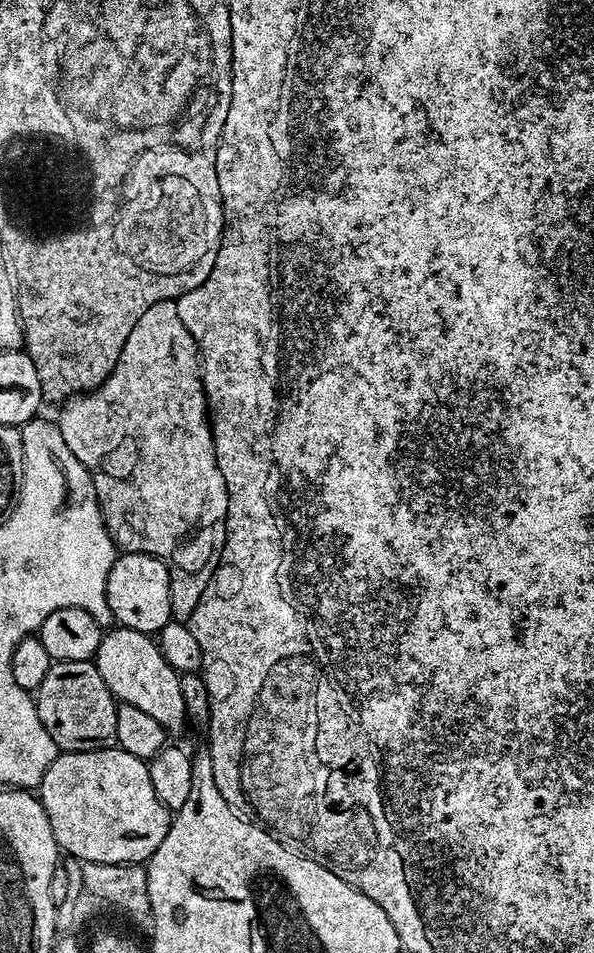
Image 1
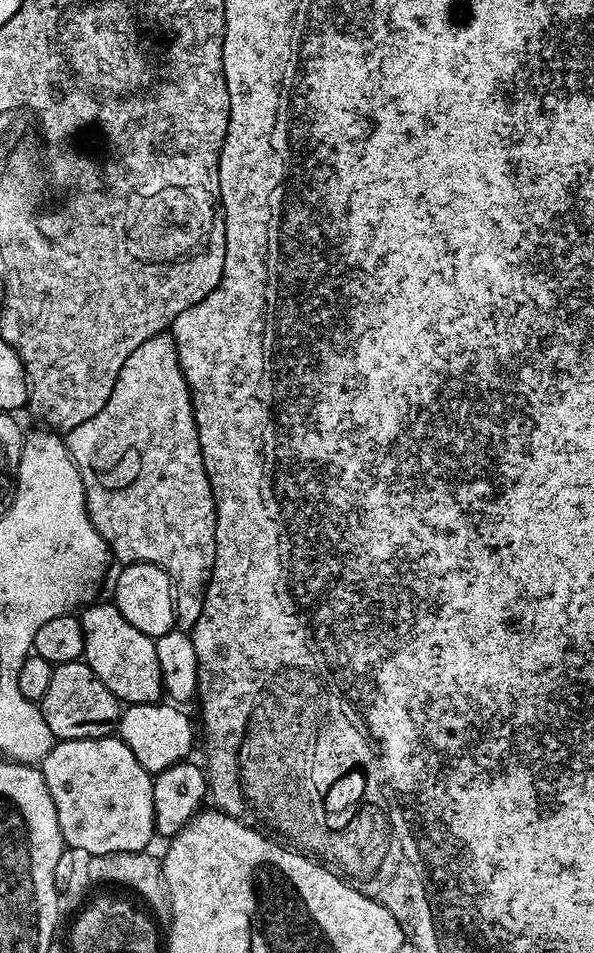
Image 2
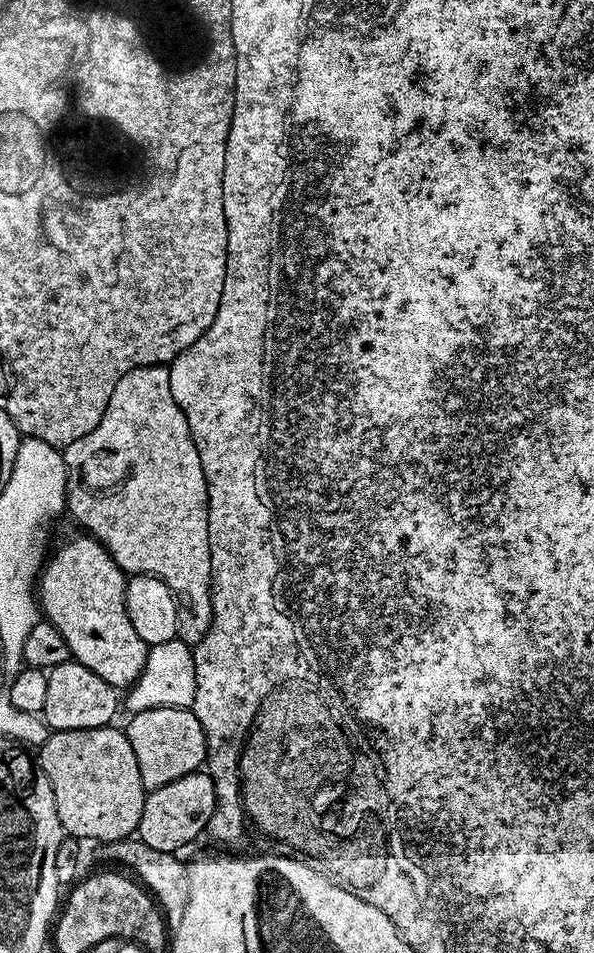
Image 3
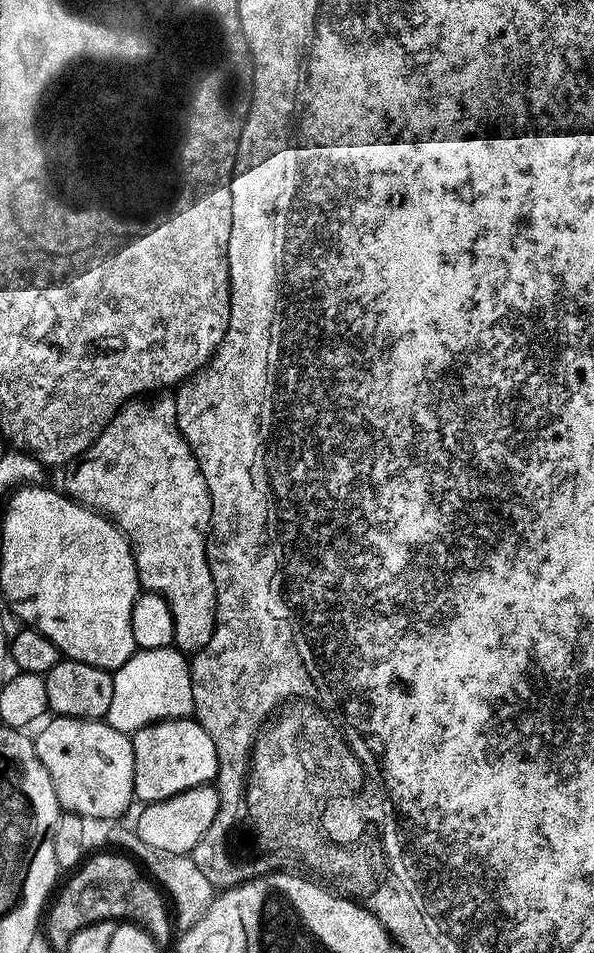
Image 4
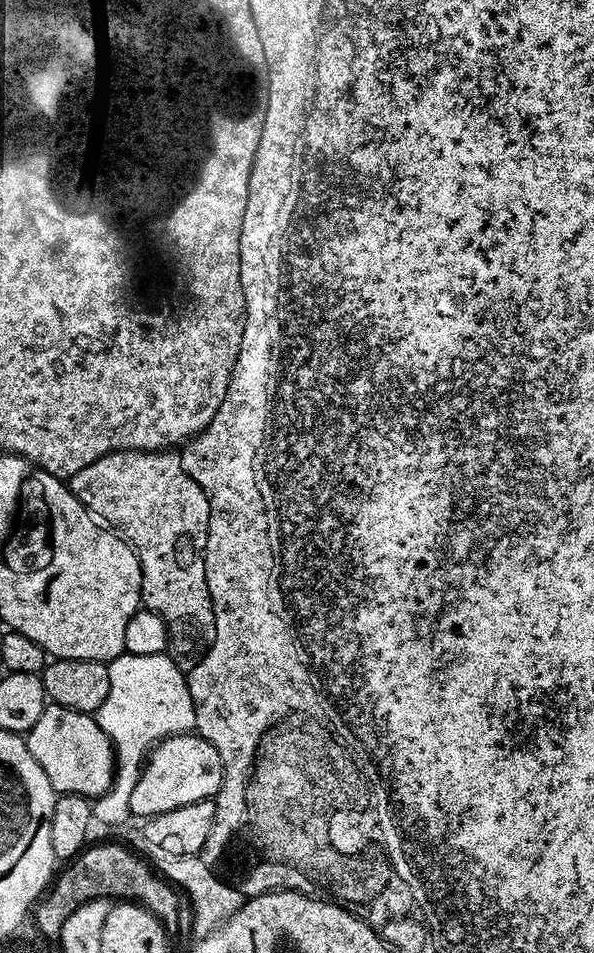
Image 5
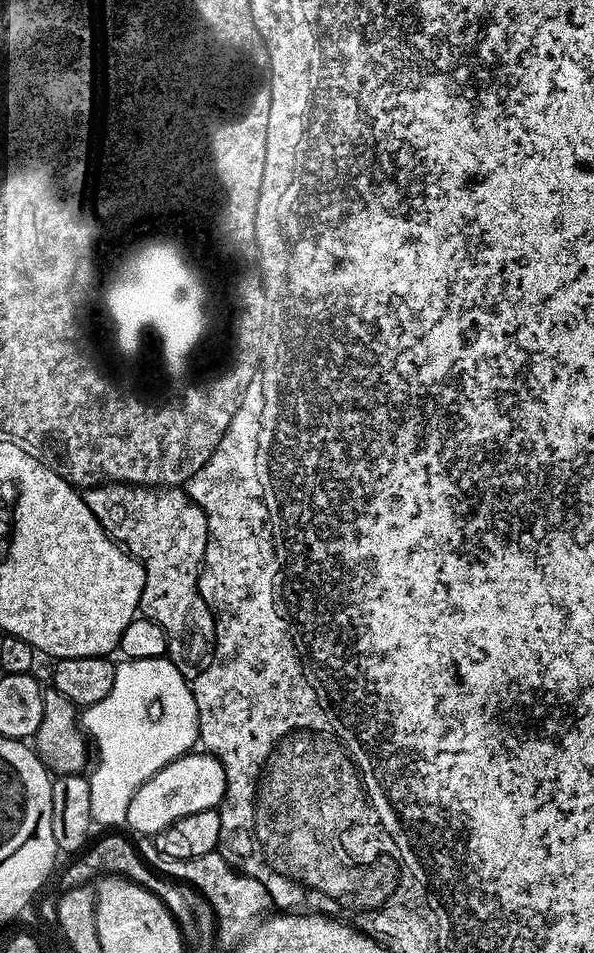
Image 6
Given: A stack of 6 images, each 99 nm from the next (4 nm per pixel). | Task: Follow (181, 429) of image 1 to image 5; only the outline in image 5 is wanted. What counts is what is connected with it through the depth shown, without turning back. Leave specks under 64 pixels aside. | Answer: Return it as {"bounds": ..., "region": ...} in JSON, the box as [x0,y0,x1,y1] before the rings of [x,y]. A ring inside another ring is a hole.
{"bounds":[68,450,216,674],"region":[[[121,450],[119,452],[107,452],[102,458],[98,458],[90,466],[78,470],[68,481],[68,489],[78,497],[85,508],[93,516],[99,518],[107,527],[115,530],[123,536],[133,548],[136,549],[136,557],[140,559],[142,570],[142,586],[140,587],[140,603],[147,611],[156,612],[164,619],[164,625],[168,631],[167,655],[177,664],[181,672],[187,674],[203,656],[208,652],[208,647],[214,642],[216,633],[216,619],[214,618],[214,606],[210,598],[210,590],[206,582],[206,570],[204,569],[204,547],[206,546],[206,534],[208,533],[208,519],[210,518],[210,506],[208,505],[208,494],[202,490],[199,480],[193,479],[191,473],[184,468],[184,461],[172,450]]]}

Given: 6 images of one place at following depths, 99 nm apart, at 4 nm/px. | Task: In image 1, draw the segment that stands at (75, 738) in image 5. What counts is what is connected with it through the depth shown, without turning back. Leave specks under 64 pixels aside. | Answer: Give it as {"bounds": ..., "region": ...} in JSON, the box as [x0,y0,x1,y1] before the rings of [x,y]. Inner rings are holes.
{"bounds":[38,746,170,864],"region":[[[118,746],[99,748],[98,750],[90,750],[89,752],[60,752],[54,758],[54,762],[50,762],[50,770],[46,770],[46,774],[42,778],[38,789],[38,795],[42,806],[46,810],[46,818],[50,818],[50,830],[54,830],[57,849],[59,849],[61,853],[68,852],[64,854],[86,864],[90,862],[144,864],[152,857],[154,850],[158,850],[158,846],[162,846],[162,838],[166,838],[166,834],[168,833],[170,813],[168,807],[158,798],[158,794],[154,794],[154,782],[150,782],[147,763],[139,760],[134,754],[123,752]]]}

